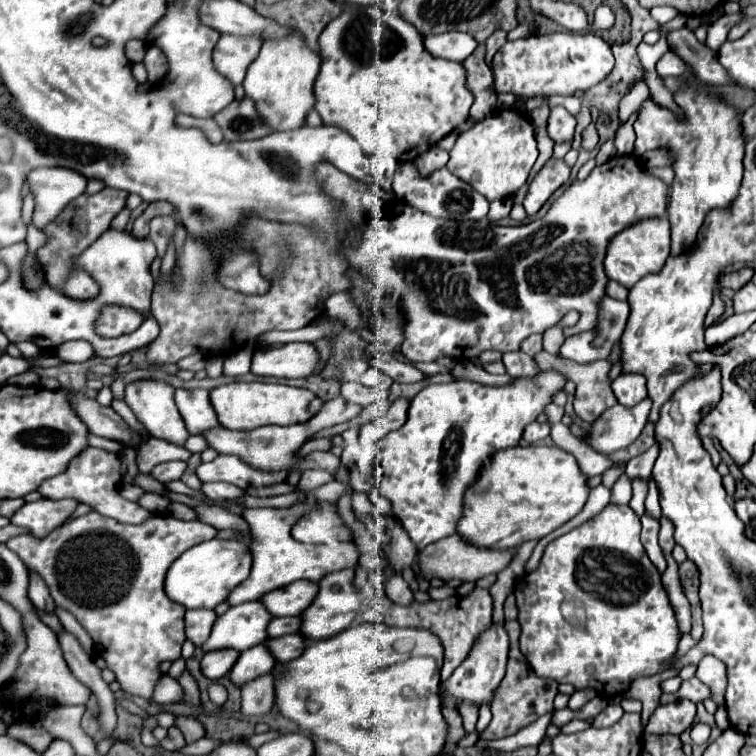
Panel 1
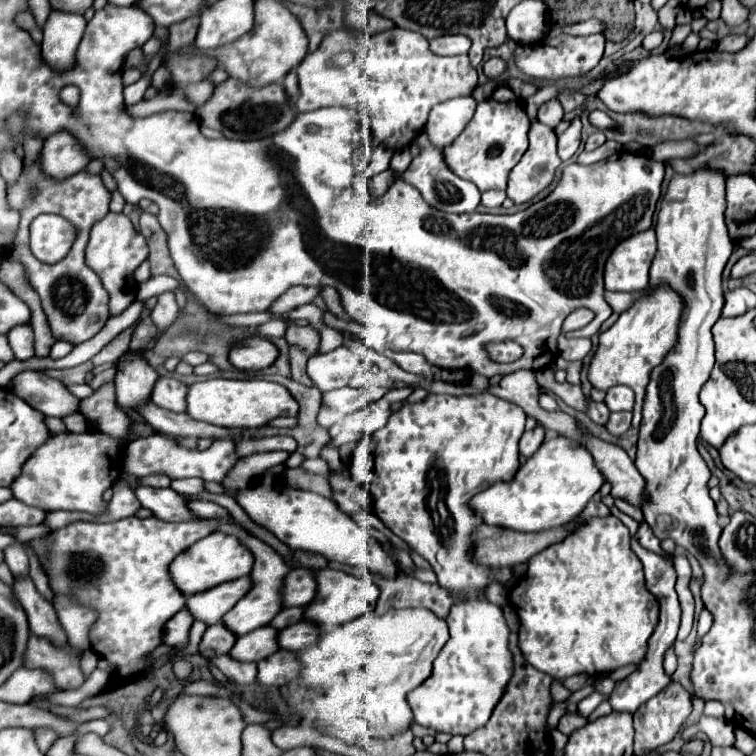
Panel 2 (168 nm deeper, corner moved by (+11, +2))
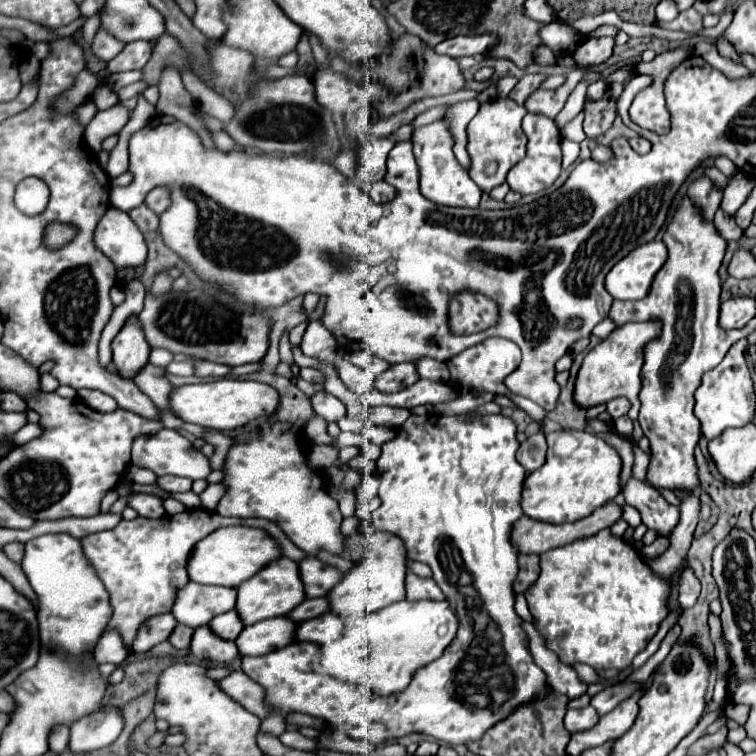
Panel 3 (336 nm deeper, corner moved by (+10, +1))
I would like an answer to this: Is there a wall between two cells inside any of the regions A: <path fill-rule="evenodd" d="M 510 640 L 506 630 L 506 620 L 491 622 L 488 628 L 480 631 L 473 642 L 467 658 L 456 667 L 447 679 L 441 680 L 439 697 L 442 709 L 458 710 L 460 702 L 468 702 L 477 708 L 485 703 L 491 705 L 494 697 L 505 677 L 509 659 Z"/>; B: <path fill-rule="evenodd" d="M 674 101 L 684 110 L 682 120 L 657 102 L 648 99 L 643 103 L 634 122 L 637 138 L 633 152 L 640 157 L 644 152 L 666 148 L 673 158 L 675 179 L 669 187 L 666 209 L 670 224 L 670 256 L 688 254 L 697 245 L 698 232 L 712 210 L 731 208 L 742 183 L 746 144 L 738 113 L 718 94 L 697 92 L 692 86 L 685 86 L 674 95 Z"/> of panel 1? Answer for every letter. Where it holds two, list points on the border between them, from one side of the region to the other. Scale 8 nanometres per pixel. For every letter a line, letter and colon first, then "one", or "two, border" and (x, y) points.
A: one
B: one

